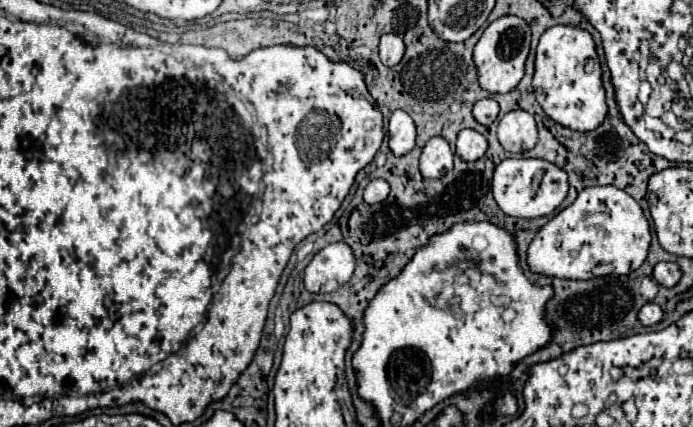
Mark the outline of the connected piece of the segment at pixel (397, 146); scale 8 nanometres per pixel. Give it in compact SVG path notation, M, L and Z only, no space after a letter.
M395 110L389 118L389 146L395 156L403 156L415 146L415 124L403 110Z

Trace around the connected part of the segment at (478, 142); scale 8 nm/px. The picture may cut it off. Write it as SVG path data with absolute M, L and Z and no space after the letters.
M465 128L459 132L457 150L455 150L457 156L461 156L465 162L475 162L483 158L485 152L487 152L487 138L483 134L471 128Z

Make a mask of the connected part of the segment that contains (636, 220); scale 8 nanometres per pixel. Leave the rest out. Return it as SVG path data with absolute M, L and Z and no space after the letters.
M591 186L579 192L577 200L547 222L535 242L531 242L527 260L533 272L569 278L591 280L597 276L595 268L611 266L613 274L629 274L637 270L651 244L651 228L641 206L627 192L615 186Z

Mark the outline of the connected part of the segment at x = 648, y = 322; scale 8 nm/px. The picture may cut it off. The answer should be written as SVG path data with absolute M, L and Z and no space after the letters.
M649 302L647 306L643 306L643 310L639 310L639 322L643 326L655 326L657 322L661 322L665 318L665 312L659 304Z

